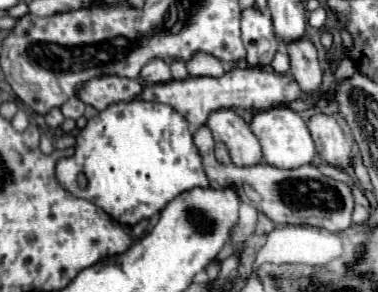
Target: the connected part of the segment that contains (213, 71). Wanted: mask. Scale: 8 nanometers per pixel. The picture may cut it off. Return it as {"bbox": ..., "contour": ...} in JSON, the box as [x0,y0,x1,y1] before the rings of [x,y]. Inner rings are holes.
{"bbox":[187,53,225,77],"contour":[[[199,53],[195,59],[191,59],[187,63],[187,71],[191,77],[221,77],[225,75],[225,69],[223,69],[223,63],[219,59],[215,59],[213,55],[203,55]]]}

